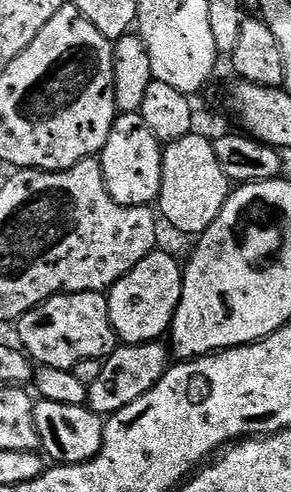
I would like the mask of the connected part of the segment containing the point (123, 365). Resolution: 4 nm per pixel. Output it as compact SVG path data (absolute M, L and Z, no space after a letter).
M161 340L149 341L143 345L123 345L102 361L100 376L96 378L96 383L86 387L86 405L97 413L99 417L105 419L110 414L128 407L128 403L136 403L140 395L148 395L156 383L166 374L166 370L172 364L172 353L169 348L162 346Z

